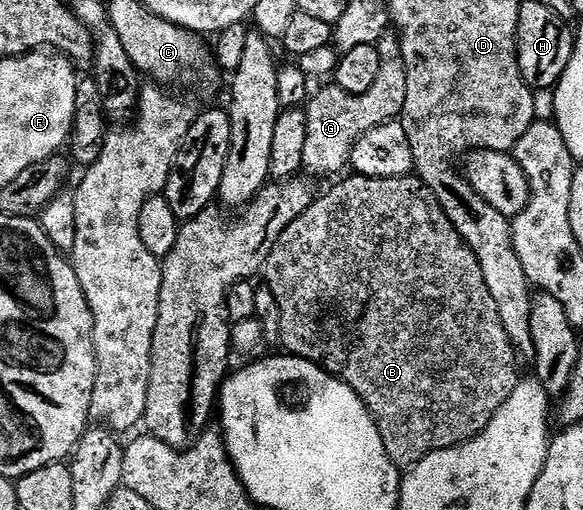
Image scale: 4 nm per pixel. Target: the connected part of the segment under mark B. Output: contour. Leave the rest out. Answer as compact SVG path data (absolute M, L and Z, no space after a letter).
M349 174L349 178L336 184L328 193L315 198L311 206L299 218L290 224L275 242L270 257L262 268L265 275L265 286L271 289L278 302L280 315L279 346L287 354L297 355L311 362L314 355L324 355L326 361L334 359L340 365L340 371L332 367L330 374L336 379L344 375L344 365L352 361L352 384L350 389L358 393L358 397L368 406L372 419L380 430L382 445L386 445L386 453L390 461L401 469L411 469L418 461L422 461L430 453L457 447L478 435L482 429L506 405L510 393L522 382L516 348L512 346L506 333L506 325L502 325L502 317L498 317L498 305L494 305L494 297L490 297L490 289L486 289L486 277L482 277L482 265L478 265L478 257L466 245L466 241L450 225L450 217L438 205L434 193L415 174L403 175L397 179L379 179L365 175Z

